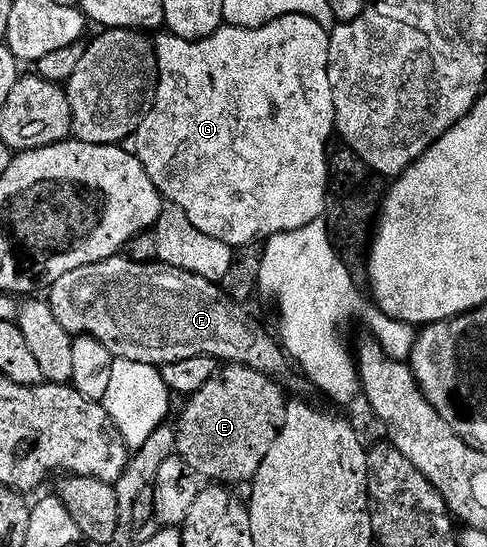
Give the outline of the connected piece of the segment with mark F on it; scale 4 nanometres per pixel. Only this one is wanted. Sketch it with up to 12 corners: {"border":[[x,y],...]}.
{"border":[[118,256],[55,280],[69,334],[114,359],[191,356],[281,376],[218,283]]}

